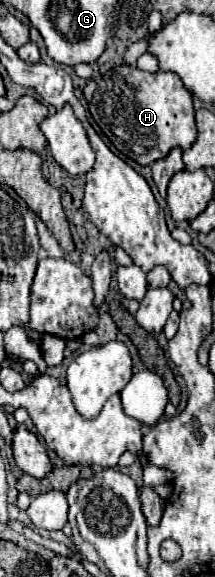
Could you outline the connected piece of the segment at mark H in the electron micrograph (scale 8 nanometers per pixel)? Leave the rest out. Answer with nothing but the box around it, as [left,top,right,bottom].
[83,65,197,165]

